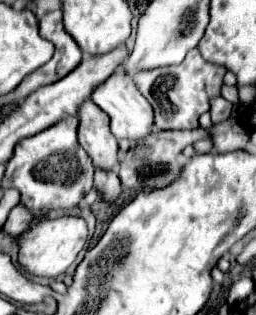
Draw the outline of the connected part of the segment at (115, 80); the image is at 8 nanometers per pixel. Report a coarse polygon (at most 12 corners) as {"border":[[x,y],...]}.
{"border":[[125,66],[91,100],[111,118],[117,138],[139,140],[153,128],[153,108]]}

